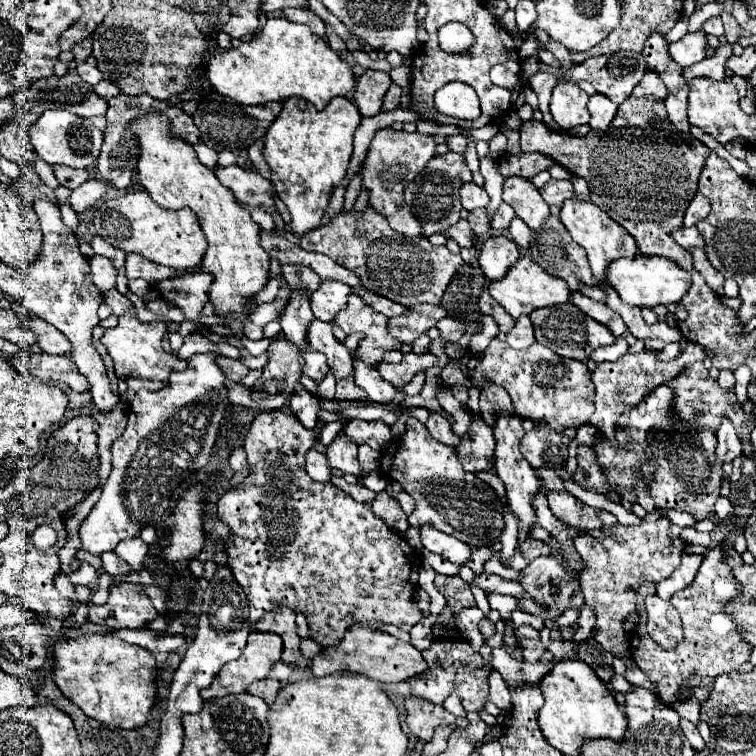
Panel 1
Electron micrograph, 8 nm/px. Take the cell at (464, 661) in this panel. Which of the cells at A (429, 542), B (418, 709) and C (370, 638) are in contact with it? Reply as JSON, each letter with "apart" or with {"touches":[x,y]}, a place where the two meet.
{"A":"apart","B":{"touches":[426,699]},"C":{"touches":[424,671]}}

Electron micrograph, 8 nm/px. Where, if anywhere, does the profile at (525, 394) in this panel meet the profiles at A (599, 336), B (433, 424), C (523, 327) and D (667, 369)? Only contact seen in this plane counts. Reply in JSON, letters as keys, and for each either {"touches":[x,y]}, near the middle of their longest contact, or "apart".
{"A":{"touches":[557,353]},"B":"apart","C":{"touches":[517,348]},"D":{"touches":[593,398]}}

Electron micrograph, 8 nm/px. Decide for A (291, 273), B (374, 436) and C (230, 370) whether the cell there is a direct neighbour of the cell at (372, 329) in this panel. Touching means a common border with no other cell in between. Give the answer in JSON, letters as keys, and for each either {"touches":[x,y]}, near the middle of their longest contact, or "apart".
{"A":"apart","B":"apart","C":"apart"}

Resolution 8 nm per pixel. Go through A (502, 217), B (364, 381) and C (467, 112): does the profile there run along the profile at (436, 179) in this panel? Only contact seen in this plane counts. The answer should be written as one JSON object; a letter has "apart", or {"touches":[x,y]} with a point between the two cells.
{"A":"apart","B":"apart","C":"apart"}

